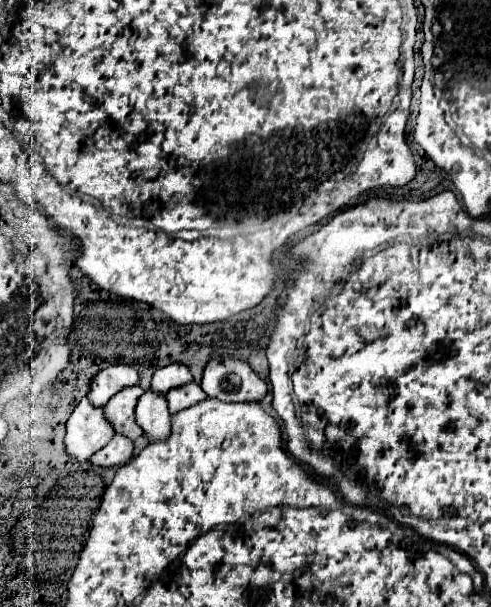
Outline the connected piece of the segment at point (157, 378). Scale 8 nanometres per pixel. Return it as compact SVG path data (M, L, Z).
M169 364L163 370L157 370L151 380L151 392L157 396L165 396L171 388L179 388L193 382L193 376L183 364Z

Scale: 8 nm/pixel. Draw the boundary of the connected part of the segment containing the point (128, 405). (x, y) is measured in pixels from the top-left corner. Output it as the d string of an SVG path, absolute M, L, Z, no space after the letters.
M131 386L129 390L121 390L105 404L105 420L113 426L117 434L127 436L129 440L137 440L141 436L141 428L135 424L135 406L141 398L141 386Z

